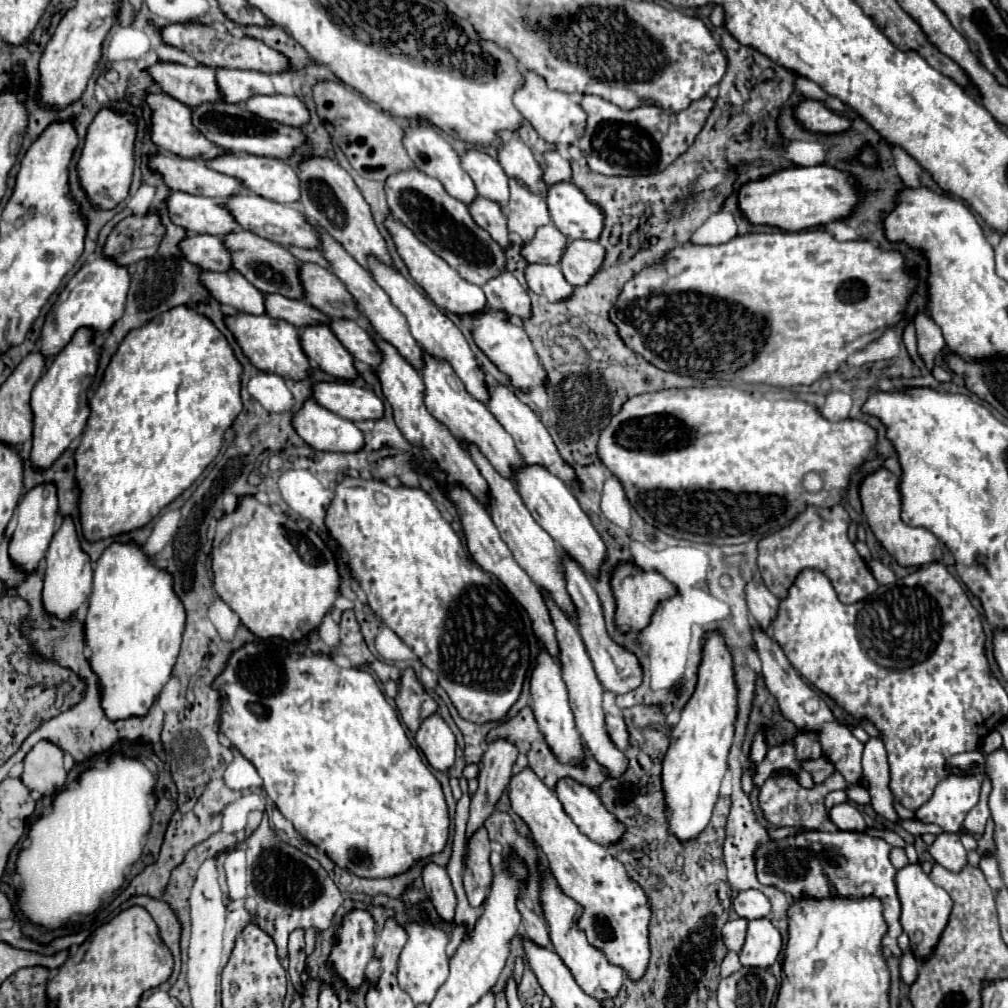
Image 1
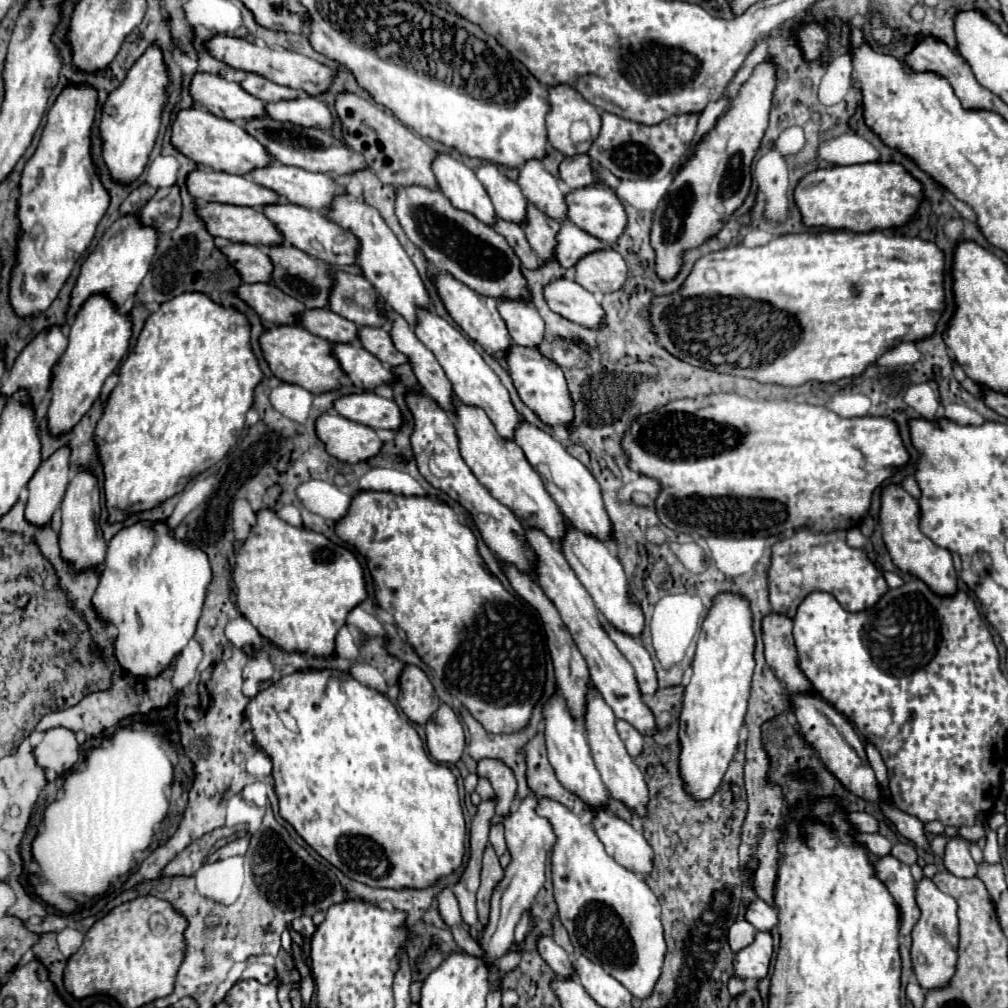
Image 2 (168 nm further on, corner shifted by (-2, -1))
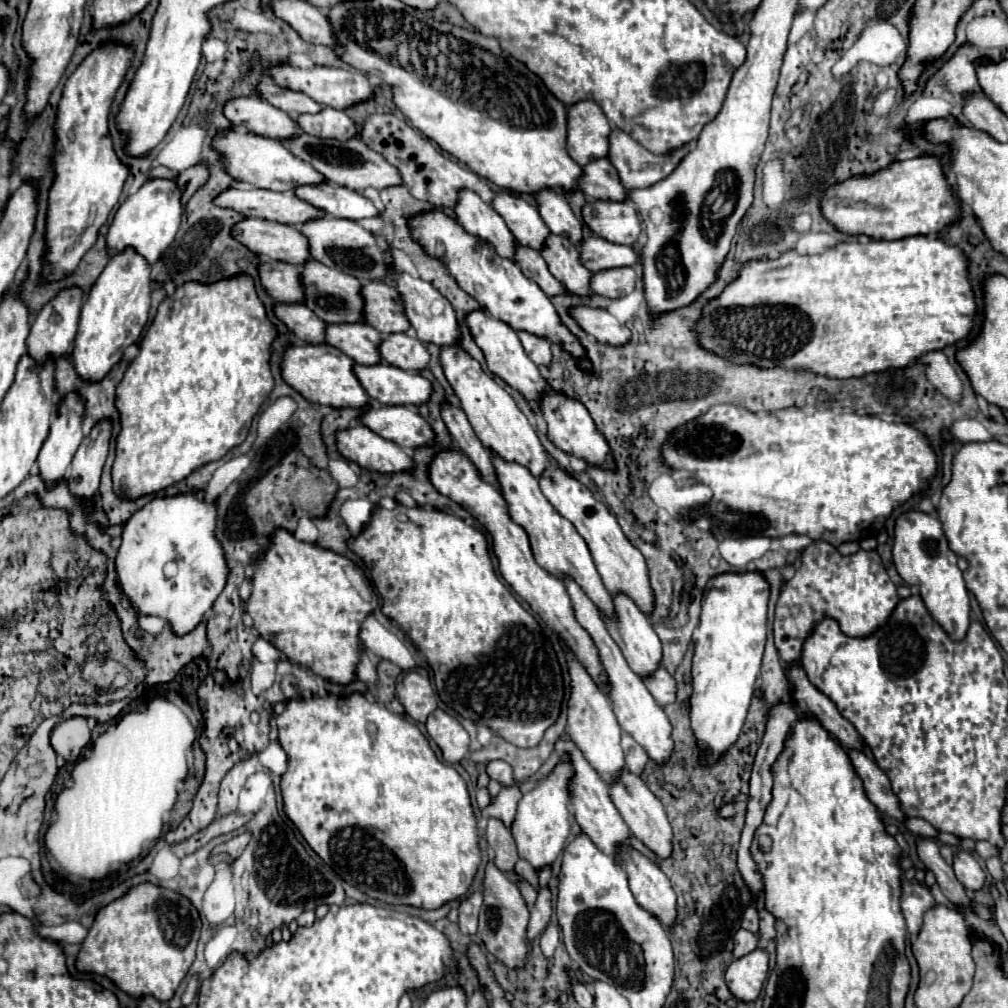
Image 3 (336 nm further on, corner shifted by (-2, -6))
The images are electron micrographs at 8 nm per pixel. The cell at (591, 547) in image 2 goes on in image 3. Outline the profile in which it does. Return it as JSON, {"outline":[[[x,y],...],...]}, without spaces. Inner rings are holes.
{"outline":[[[623,593],[615,595],[615,611],[617,611],[617,619],[611,619],[611,621],[605,621],[611,637],[615,639],[615,643],[621,647],[621,653],[625,655],[629,667],[633,669],[633,673],[637,673],[641,679],[649,677],[651,673],[655,673],[661,665],[661,641],[657,637],[657,633],[653,631],[651,623],[649,623],[649,617],[643,615],[639,611],[639,607]]]}

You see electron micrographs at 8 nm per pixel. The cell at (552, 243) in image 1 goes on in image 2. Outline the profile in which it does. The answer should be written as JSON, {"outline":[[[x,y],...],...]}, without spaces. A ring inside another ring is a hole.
{"outline":[[[571,222],[563,224],[559,230],[559,236],[555,236],[557,246],[555,246],[555,260],[559,262],[559,266],[563,266],[565,270],[573,268],[577,264],[579,258],[583,258],[589,252],[595,252],[599,248],[605,248],[603,242],[599,242],[597,238],[593,238],[591,234],[579,230],[577,226],[573,226]]]}

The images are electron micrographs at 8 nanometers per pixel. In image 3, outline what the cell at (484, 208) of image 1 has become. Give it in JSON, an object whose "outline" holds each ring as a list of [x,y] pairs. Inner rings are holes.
{"outline":[[[517,247],[515,263],[519,265],[519,269],[523,271],[525,277],[529,277],[531,281],[535,281],[543,289],[543,293],[547,297],[555,297],[555,295],[567,293],[565,287],[563,287],[563,283],[549,273],[547,263],[545,263],[545,259],[541,257],[539,251],[529,249],[529,247]]]}

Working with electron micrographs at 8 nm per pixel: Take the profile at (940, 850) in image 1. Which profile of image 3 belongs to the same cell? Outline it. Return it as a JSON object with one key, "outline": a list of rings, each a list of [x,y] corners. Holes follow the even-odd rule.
{"outline":[[[959,851],[953,861],[953,869],[957,879],[965,885],[967,891],[979,891],[987,883],[987,875],[979,861],[969,851]]]}

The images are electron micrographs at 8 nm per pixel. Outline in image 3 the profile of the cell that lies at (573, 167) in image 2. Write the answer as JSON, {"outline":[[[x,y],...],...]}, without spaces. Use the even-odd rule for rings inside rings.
{"outline":[[[607,157],[595,159],[583,167],[579,189],[593,199],[603,199],[603,201],[625,201],[627,199],[627,191],[623,183],[619,181],[619,173]]]}

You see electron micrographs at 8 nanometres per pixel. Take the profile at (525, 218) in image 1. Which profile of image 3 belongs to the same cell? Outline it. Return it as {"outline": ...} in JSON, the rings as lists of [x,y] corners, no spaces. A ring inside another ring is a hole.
{"outline":[[[549,235],[541,255],[549,265],[549,271],[565,285],[569,293],[581,295],[581,297],[591,295],[589,283],[591,283],[593,273],[581,263],[579,249],[571,245],[567,237]]]}

